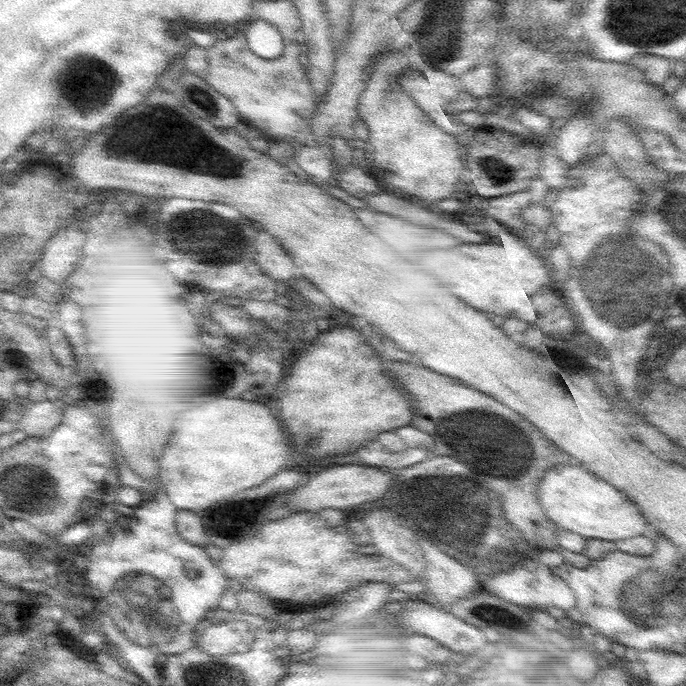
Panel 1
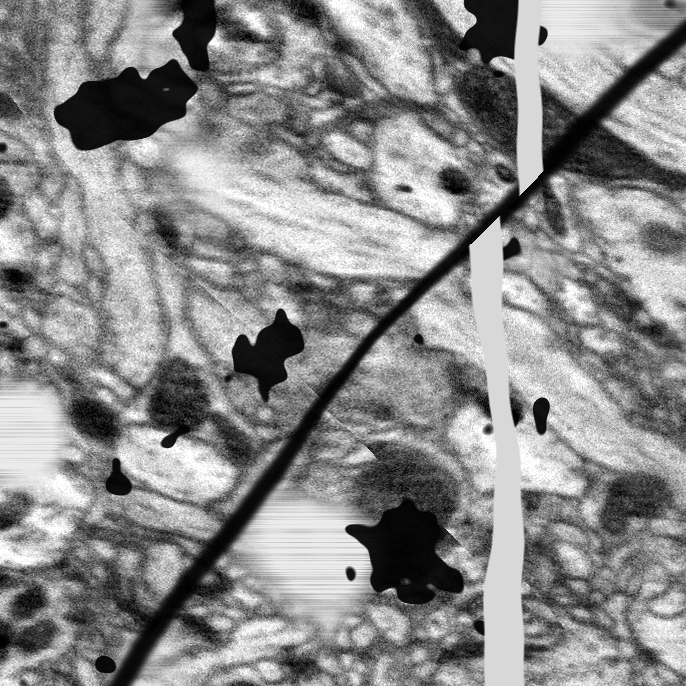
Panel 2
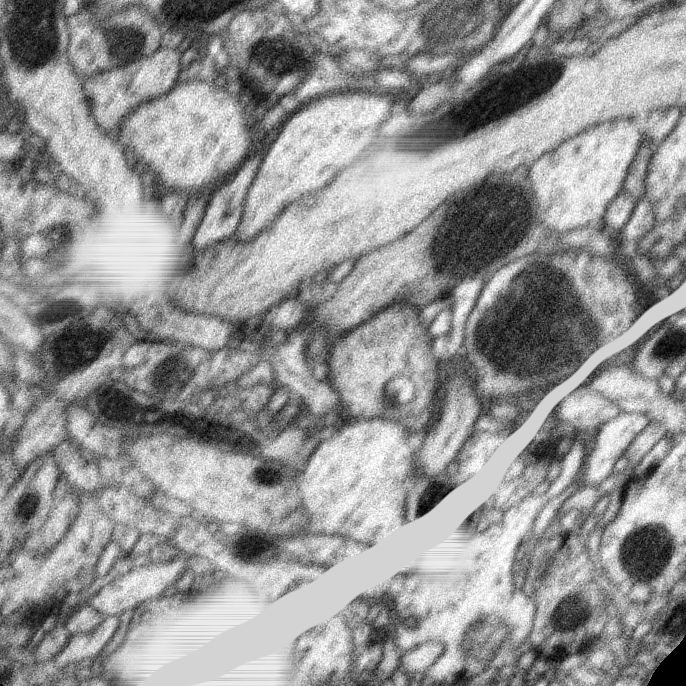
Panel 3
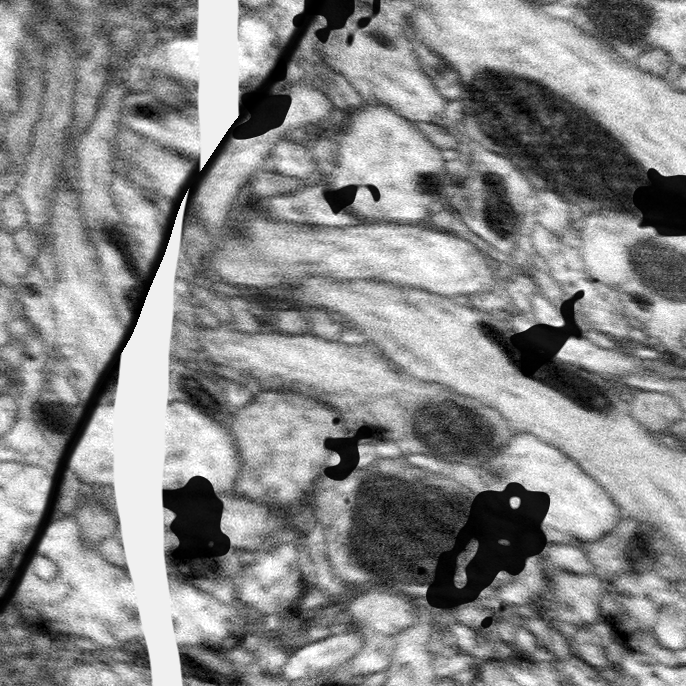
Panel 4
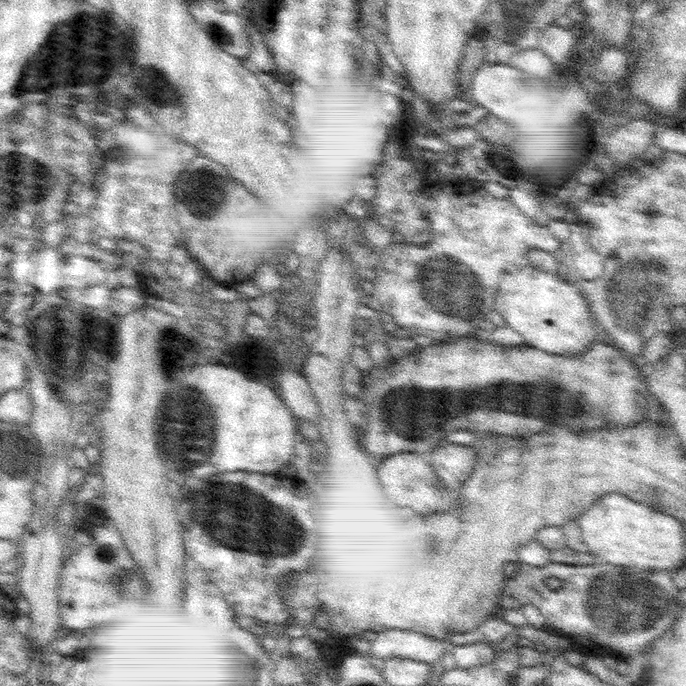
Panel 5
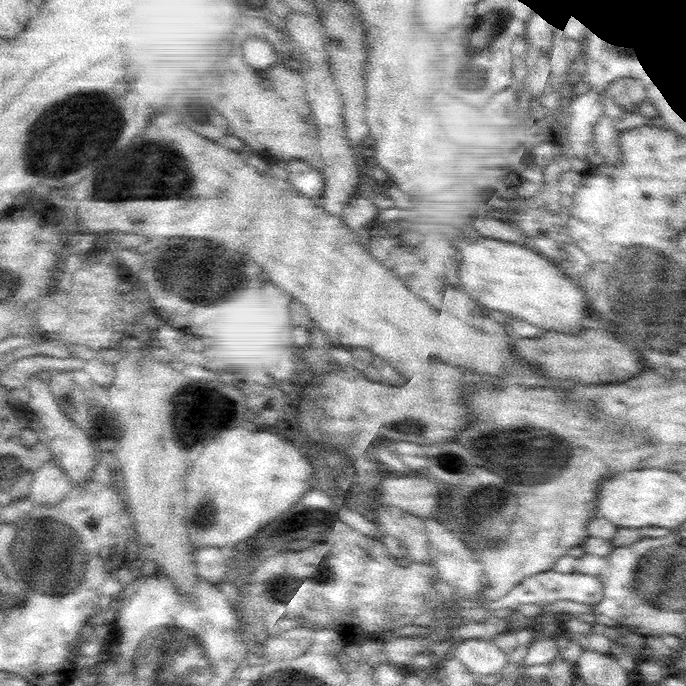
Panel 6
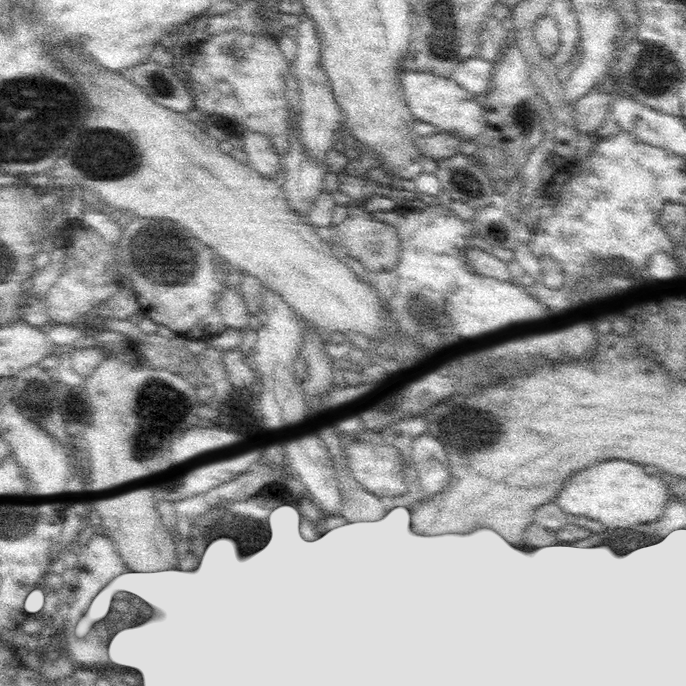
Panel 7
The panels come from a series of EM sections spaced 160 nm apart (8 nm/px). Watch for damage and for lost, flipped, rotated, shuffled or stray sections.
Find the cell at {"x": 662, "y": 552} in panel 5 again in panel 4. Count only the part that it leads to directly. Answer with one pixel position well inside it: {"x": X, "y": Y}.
{"x": 532, "y": 481}

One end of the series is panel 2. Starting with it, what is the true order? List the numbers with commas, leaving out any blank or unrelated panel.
2, 4, 3, 1, 6, 7, 5

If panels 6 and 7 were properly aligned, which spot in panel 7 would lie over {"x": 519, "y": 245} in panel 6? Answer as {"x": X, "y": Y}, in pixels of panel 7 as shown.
{"x": 481, "y": 268}

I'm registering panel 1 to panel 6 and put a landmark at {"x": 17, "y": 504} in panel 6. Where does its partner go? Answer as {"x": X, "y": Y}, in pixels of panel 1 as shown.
{"x": 4, "y": 445}

